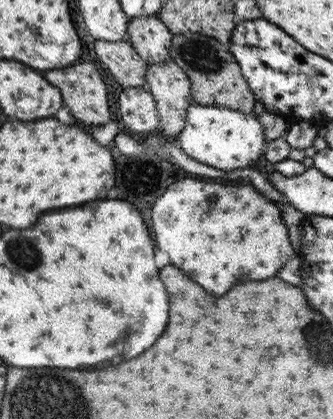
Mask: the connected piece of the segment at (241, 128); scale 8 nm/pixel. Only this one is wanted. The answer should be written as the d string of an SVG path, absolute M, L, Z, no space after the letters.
M194 102L186 108L184 127L174 137L173 142L190 159L220 171L246 167L254 169L258 157L260 154L264 155L266 147L262 126L252 113Z

